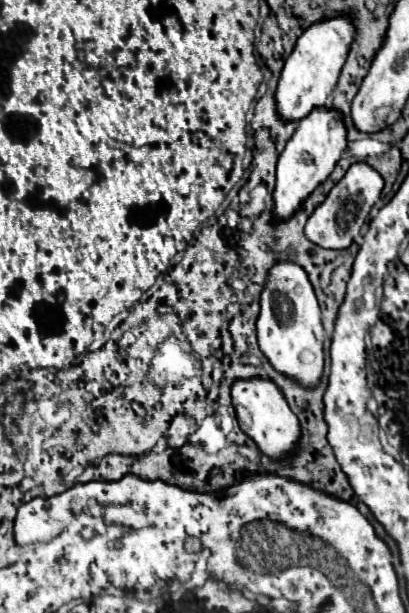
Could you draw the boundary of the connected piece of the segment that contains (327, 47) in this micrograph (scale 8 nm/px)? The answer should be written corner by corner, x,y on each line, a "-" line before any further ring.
336,16
320,24
312,24
308,30
304,30
304,34
298,38
294,52
288,56
278,82
276,112
280,120
300,122
314,108
326,104
326,98
332,94
338,82
340,68
344,66
352,40
354,40
354,24
348,16

